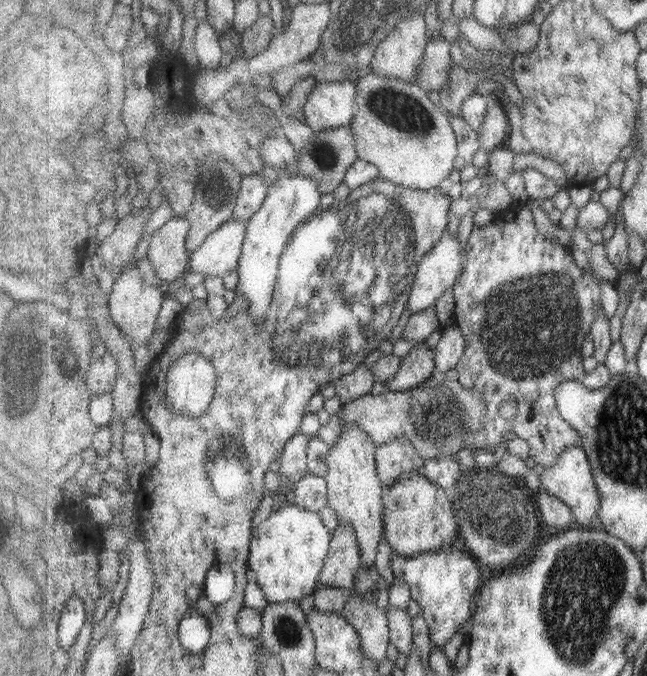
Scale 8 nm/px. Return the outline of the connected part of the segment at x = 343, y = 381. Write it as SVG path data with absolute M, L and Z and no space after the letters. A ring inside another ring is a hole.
M361 364L355 373L346 375L335 382L336 395L345 404L369 395L375 386L372 368Z

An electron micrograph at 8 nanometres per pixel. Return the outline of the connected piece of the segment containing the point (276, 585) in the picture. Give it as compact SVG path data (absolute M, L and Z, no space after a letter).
M290 506L272 515L252 530L248 565L271 603L303 600L313 595L324 570L332 542L331 530L317 511Z

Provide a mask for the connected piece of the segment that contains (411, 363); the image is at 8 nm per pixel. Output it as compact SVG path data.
M427 341L411 345L411 350L402 358L397 377L385 385L389 391L405 391L423 385L437 370L436 350Z

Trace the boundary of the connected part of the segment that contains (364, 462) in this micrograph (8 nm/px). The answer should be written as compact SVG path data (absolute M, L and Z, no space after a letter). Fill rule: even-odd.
M355 424L342 432L337 441L329 447L326 457L328 482L328 506L333 509L341 525L353 525L361 545L361 569L373 567L377 558L379 540L385 534L384 494L376 465L376 448L372 437Z

